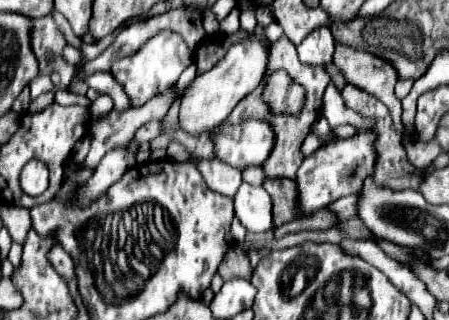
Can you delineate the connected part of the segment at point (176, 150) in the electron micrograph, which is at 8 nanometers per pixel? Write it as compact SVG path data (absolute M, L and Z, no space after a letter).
M172 141L166 151L166 157L169 160L181 163L191 160L192 157L186 152L186 149L176 141Z

